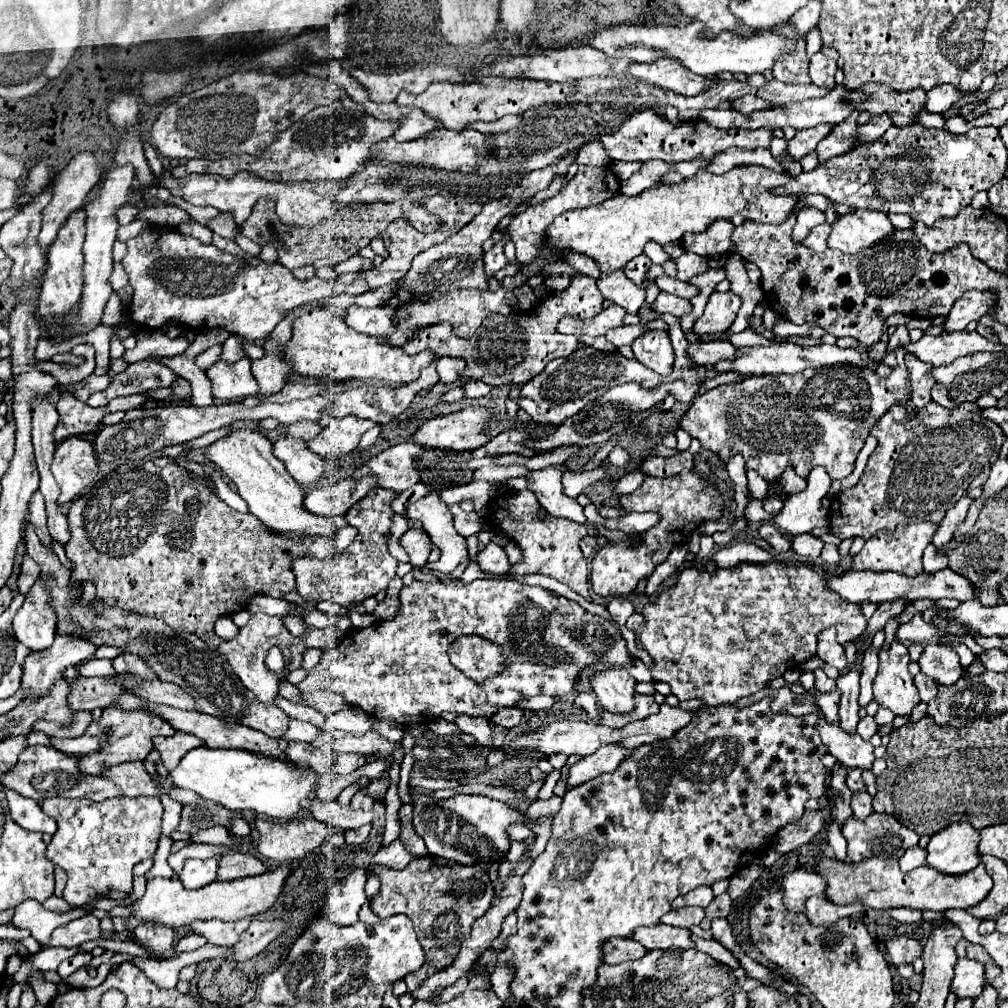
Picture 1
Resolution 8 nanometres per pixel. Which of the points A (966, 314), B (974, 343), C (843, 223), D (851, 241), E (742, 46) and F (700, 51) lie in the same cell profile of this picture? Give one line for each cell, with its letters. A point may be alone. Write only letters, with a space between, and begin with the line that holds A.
A
B
C D
E F

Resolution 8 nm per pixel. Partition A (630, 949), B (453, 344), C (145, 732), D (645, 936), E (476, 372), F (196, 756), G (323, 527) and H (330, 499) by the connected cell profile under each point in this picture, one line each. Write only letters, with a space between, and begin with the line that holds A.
A
B E
C
D
F
G
H

